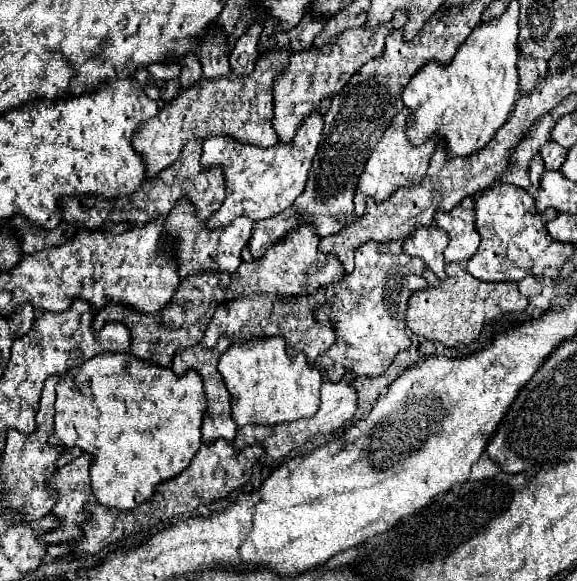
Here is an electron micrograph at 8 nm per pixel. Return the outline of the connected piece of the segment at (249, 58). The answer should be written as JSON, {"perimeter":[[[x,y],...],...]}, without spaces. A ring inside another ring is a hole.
{"perimeter":[[[253,23],[253,27],[249,27],[233,45],[231,55],[229,55],[229,63],[231,63],[231,71],[235,71],[237,75],[245,75],[251,73],[255,67],[255,59],[257,59],[257,41],[261,35],[261,23]]]}

